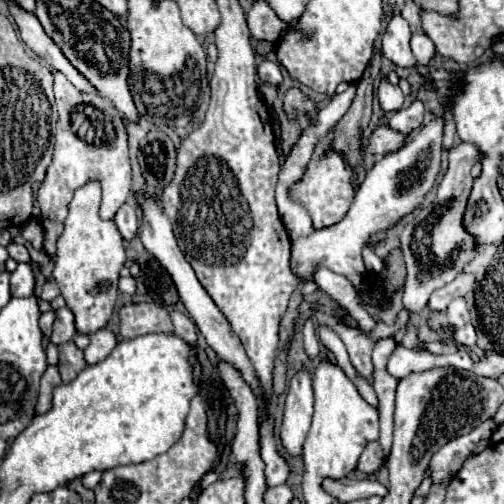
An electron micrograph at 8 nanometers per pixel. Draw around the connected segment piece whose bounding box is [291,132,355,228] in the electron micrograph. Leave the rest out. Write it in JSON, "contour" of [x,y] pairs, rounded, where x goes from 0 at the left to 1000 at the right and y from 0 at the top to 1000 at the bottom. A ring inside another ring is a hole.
{"contour":[[[653,262],[625,290],[621,313],[617,313],[617,321],[609,329],[609,341],[605,341],[601,357],[589,361],[581,369],[581,377],[577,377],[577,389],[613,417],[613,425],[621,433],[621,452],[645,452],[645,448],[657,448],[657,444],[673,440],[685,429],[685,421],[692,417],[696,397],[704,389],[700,361],[696,361],[700,341],[692,333],[692,325],[681,317],[677,306],[653,298],[657,294],[657,282],[661,282],[661,262]],[[645,298],[653,298],[653,302],[645,306]]]}

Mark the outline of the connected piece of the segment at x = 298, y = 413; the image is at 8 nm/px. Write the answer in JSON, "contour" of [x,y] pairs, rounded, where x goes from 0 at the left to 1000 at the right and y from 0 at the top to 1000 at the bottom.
{"contour":[[[609,734],[581,746],[565,794],[565,817],[558,837],[558,881],[577,905],[597,905],[601,877],[609,869],[621,825],[621,770],[617,742]]]}

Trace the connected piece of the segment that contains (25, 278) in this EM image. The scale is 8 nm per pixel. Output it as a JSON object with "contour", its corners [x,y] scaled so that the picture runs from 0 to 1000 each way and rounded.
{"contour":[[[38,524],[34,536],[22,544],[22,587],[54,591],[65,583],[69,552],[58,524]]]}

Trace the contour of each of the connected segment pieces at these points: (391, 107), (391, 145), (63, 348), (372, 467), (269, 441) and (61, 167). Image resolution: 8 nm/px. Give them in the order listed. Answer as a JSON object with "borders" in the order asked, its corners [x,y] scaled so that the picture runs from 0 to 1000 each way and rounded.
{"borders":[[[[764,155],[756,159],[756,167],[748,175],[748,194],[764,222],[784,222],[784,218],[800,214],[800,206],[804,206],[804,190],[800,190],[796,175],[772,167]]],[[[756,250],[756,254],[744,254],[736,262],[736,274],[732,274],[732,290],[728,298],[736,306],[772,306],[772,302],[784,302],[800,290],[804,282],[804,270],[768,254],[768,250]]],[[[145,679],[117,683],[113,694],[117,694],[117,742],[121,742],[121,754],[141,758],[173,726],[173,718],[165,710],[165,698]]],[[[732,877],[724,885],[716,909],[712,909],[708,929],[716,937],[724,937],[724,940],[736,940],[736,937],[744,937],[760,921],[760,913],[764,913],[764,905],[760,905],[760,893],[756,893],[752,877]]],[[[534,829],[526,841],[518,841],[518,909],[526,917],[526,952],[530,968],[565,960],[573,944],[573,921],[550,901],[546,877],[542,877],[542,833]]],[[[109,143],[109,202],[113,202],[113,250],[109,250],[109,302],[105,321],[93,333],[93,349],[77,369],[73,405],[81,413],[81,448],[89,456],[85,496],[105,512],[109,480],[125,460],[125,440],[133,433],[133,409],[153,373],[181,357],[196,357],[204,373],[200,433],[224,437],[228,421],[252,401],[260,385],[260,317],[252,262],[240,226],[232,230],[224,206],[192,187],[173,187],[153,179],[121,143]]]]}

